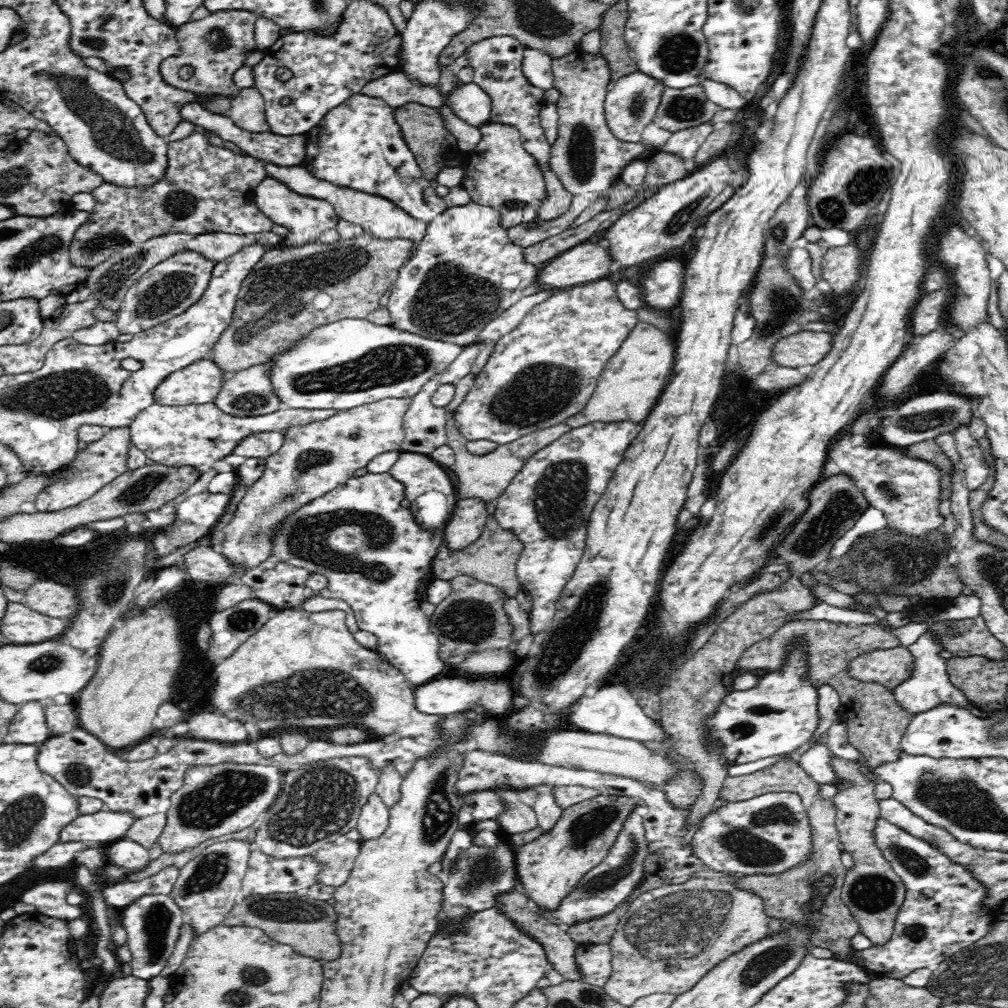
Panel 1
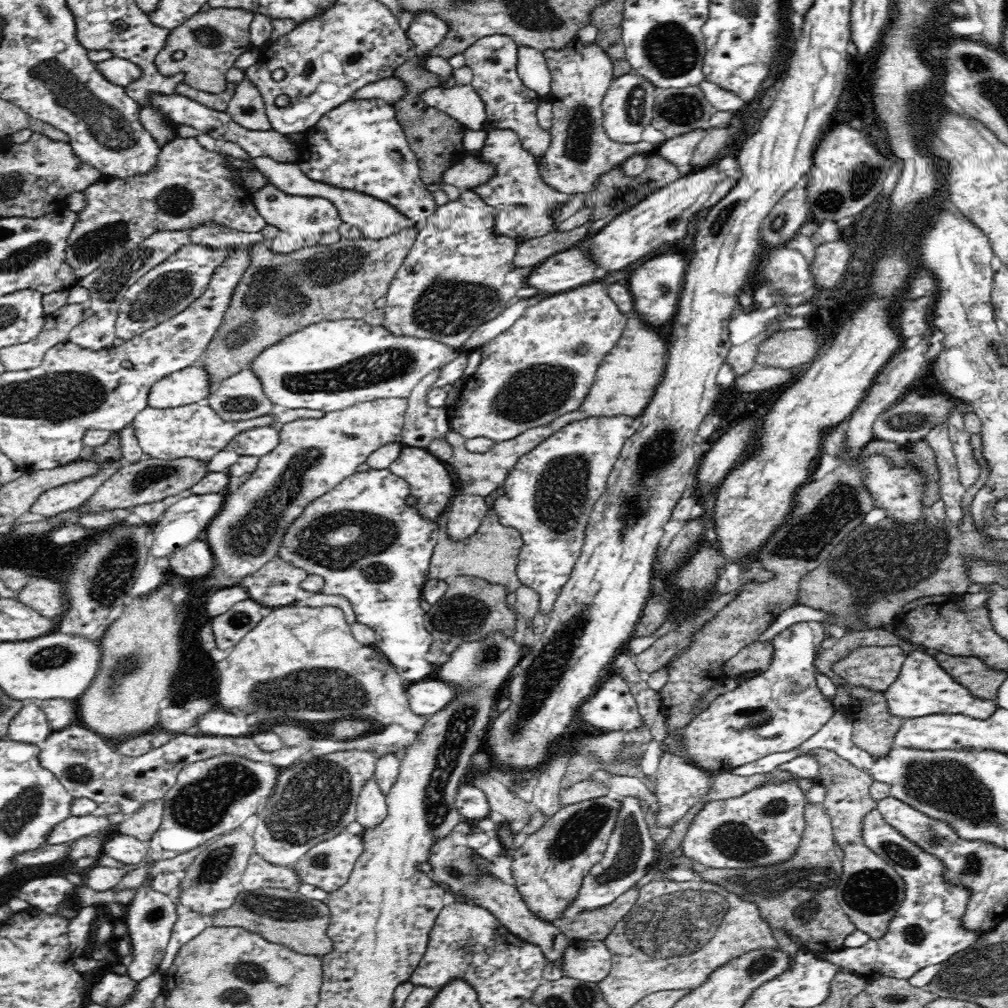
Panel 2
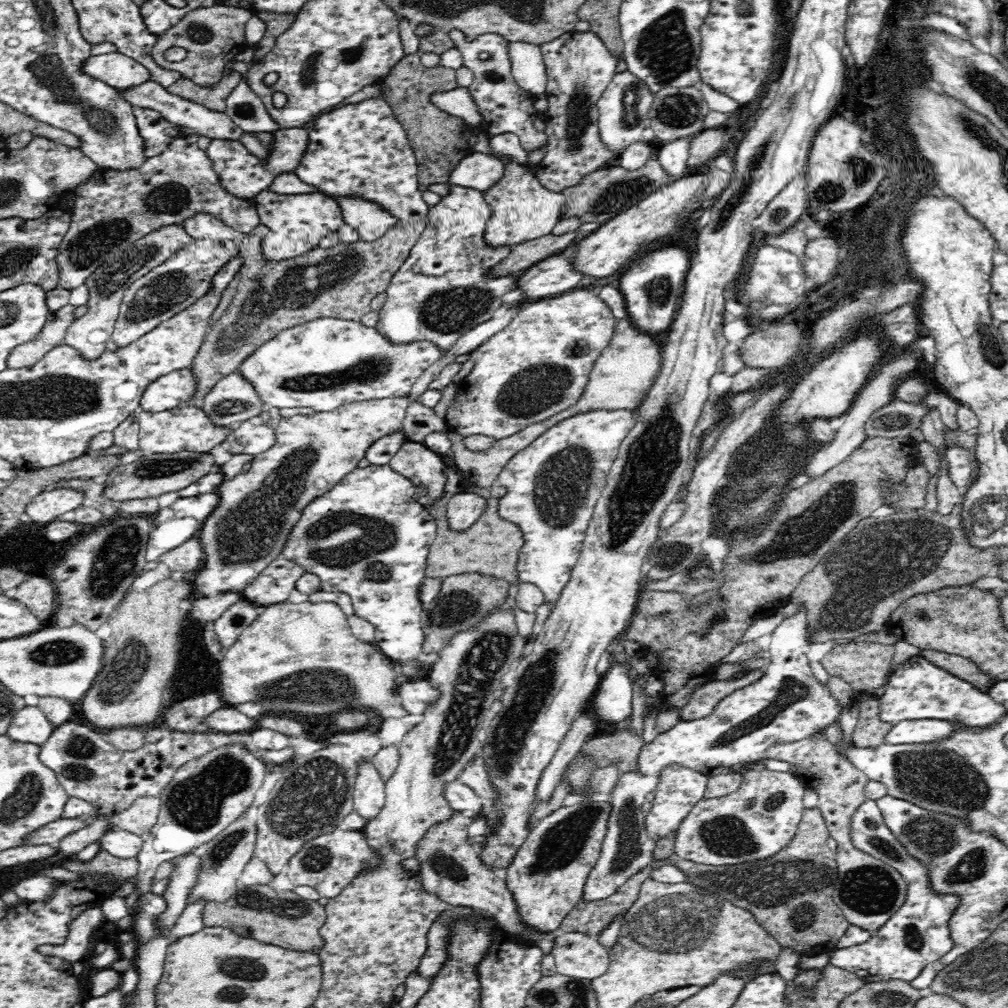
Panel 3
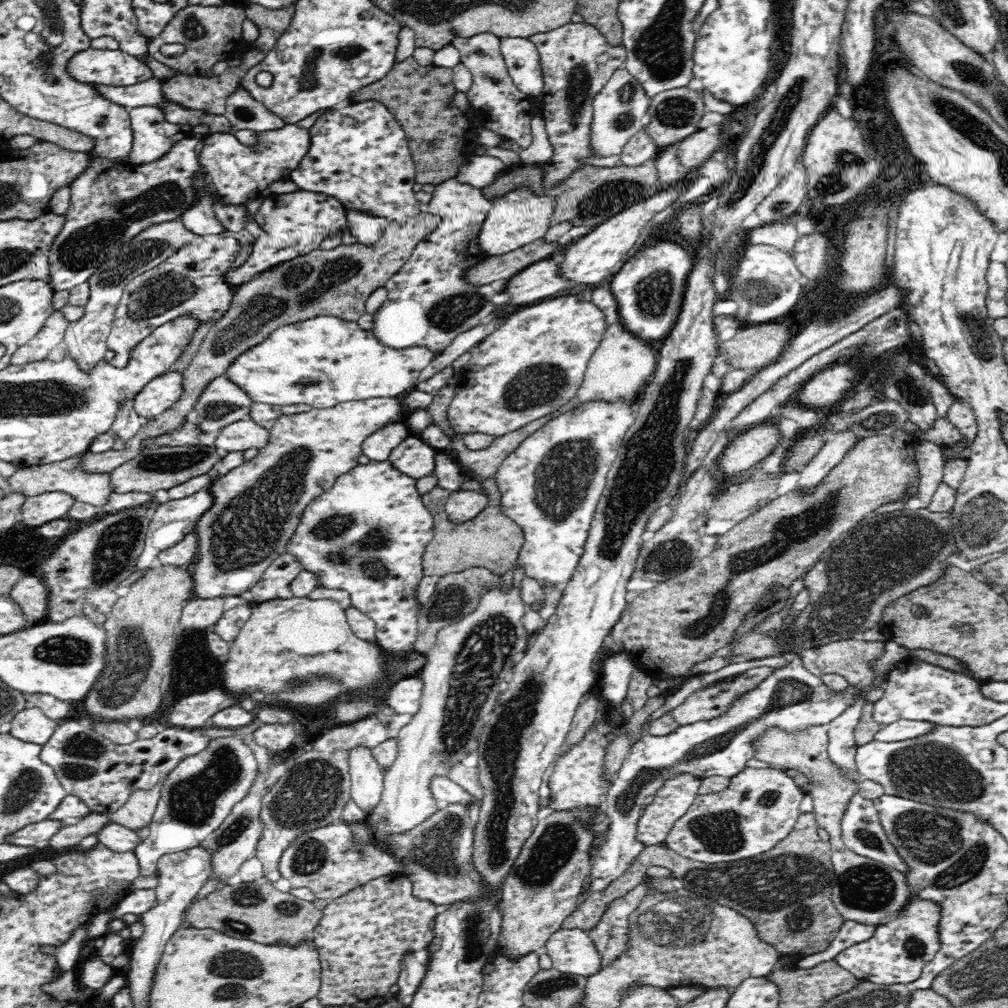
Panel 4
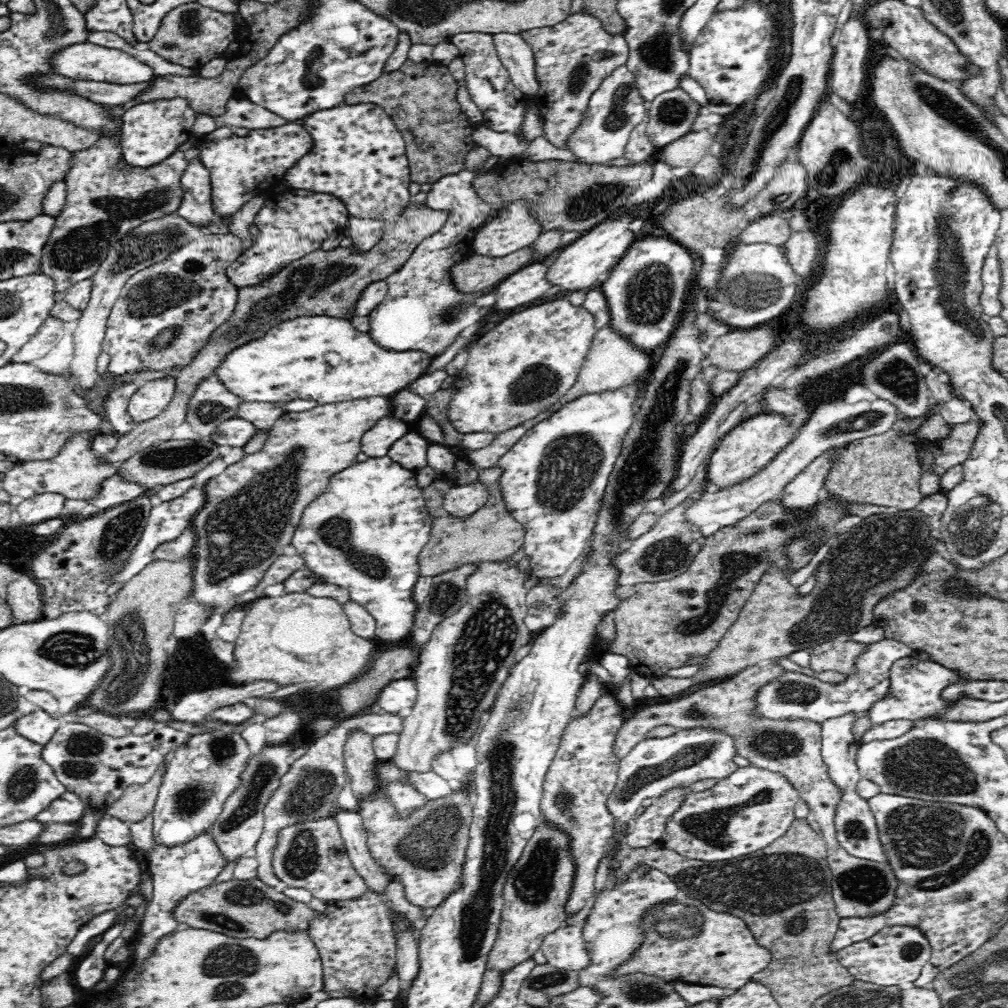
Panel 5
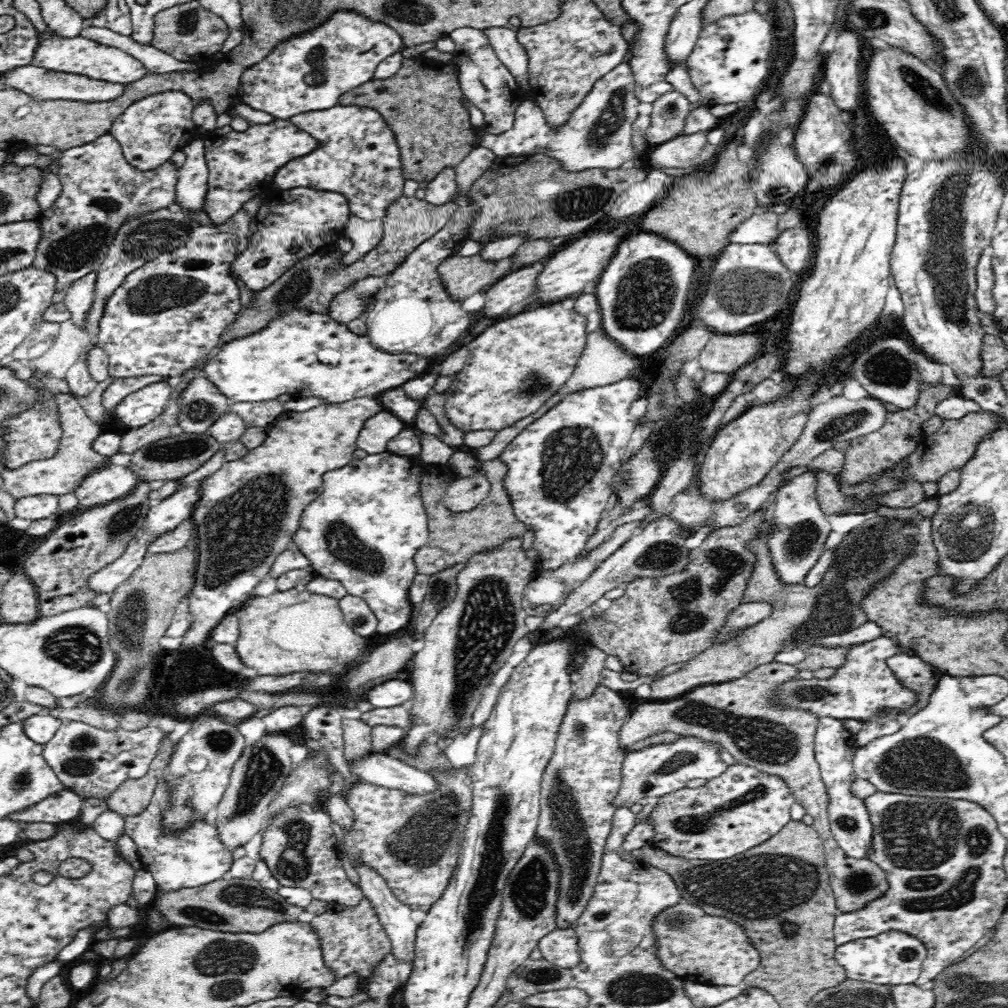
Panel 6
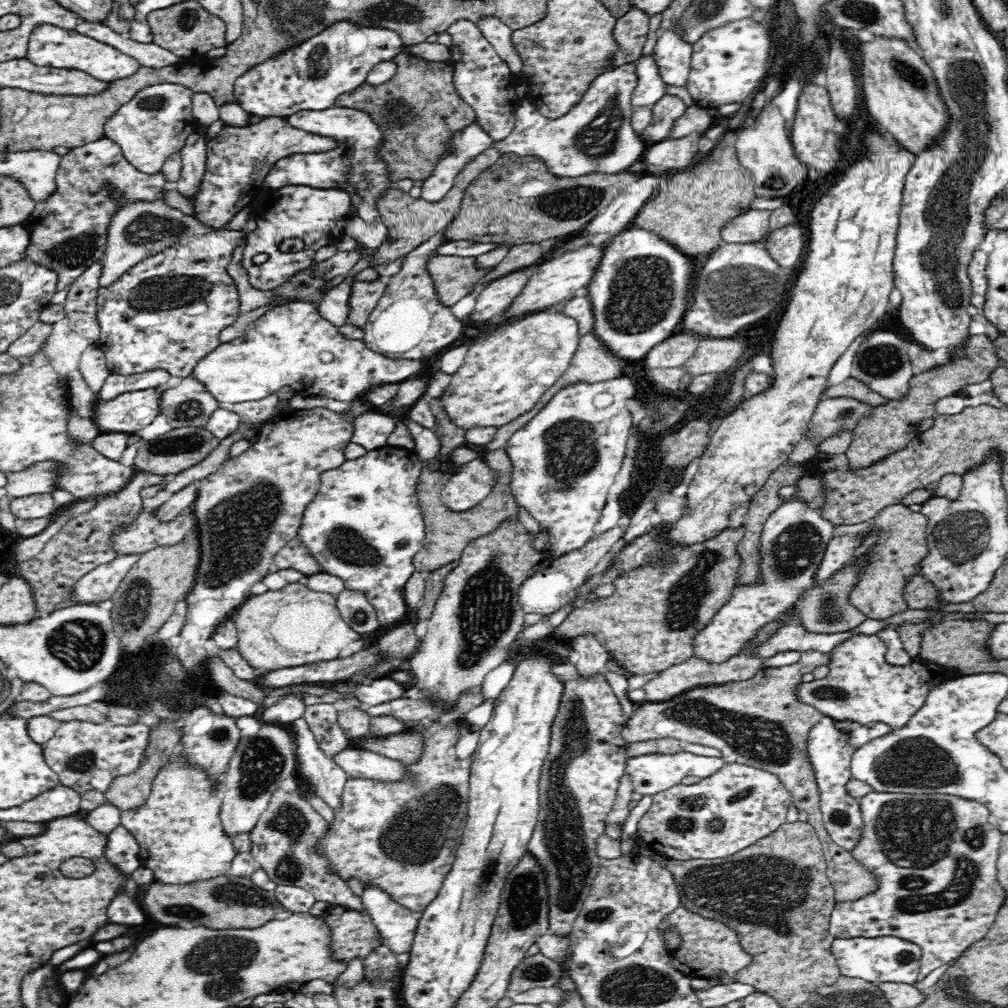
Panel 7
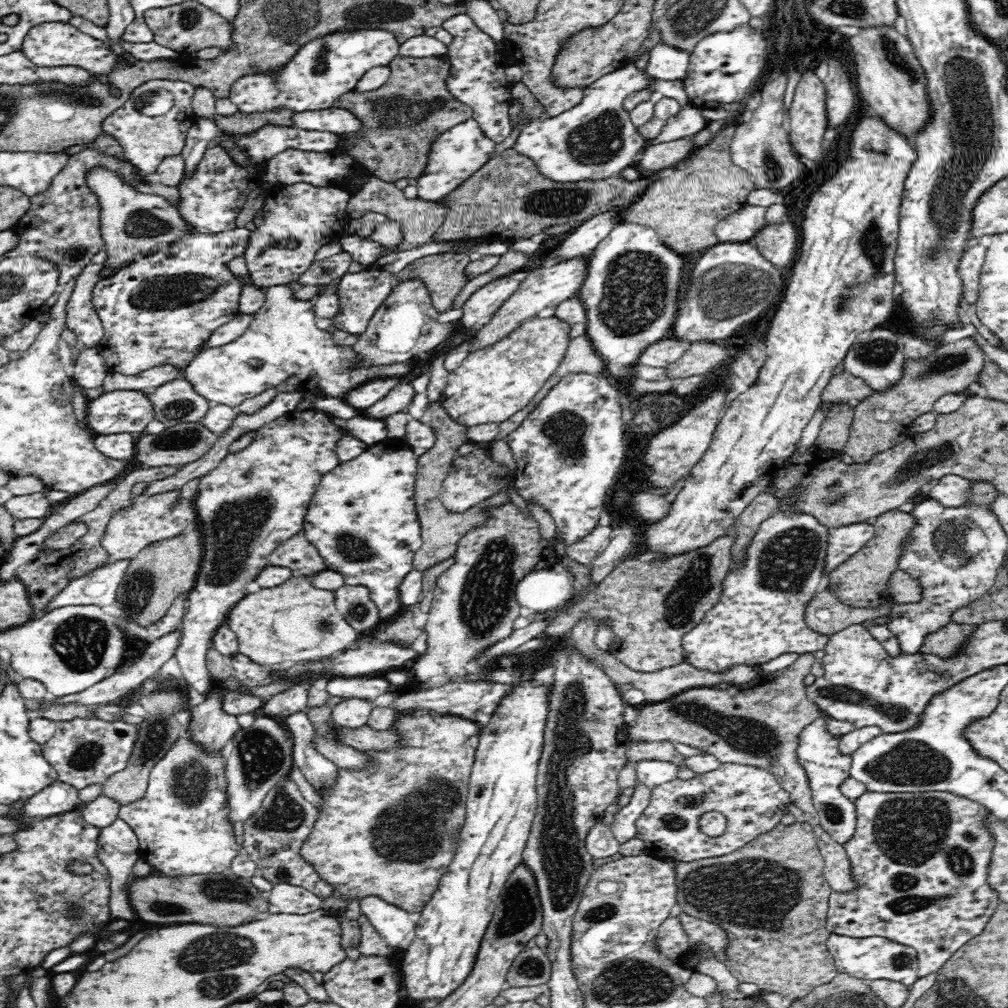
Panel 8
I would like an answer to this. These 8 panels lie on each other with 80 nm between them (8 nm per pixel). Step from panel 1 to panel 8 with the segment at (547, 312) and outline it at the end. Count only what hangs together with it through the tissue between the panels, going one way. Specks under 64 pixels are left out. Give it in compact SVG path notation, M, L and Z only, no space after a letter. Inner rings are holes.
M536 316L524 320L524 323L516 326L508 336L467 354L461 365L449 374L448 384L446 384L446 389L441 396L441 405L456 423L467 428L486 423L503 423L519 410L526 408L534 395L540 392L548 380L558 372L557 368L566 356L572 340L570 329L570 324L556 318L556 316L551 318Z

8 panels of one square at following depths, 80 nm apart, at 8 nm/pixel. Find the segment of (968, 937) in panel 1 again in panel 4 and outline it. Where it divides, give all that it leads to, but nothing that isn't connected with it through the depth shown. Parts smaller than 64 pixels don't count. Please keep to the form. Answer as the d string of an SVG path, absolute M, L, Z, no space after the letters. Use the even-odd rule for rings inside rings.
M859 795L854 796L852 801L848 803L847 811L844 813L841 822L841 827L844 844L850 851L890 866L902 872L904 876L909 873L910 867L908 867L908 864L900 857L900 854L898 854L896 848L892 846L890 840L888 840L886 831L880 822L874 801L860 797ZM909 894L906 906L882 926L876 926L872 938L845 948L834 961L860 981L876 984L909 984L920 978L922 969L940 950L939 922L941 906L933 900Z

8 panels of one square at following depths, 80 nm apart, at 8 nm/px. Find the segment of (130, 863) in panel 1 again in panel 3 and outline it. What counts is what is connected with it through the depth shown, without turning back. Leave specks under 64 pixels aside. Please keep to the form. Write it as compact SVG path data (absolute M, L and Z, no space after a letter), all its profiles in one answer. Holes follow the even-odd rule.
M111 827L100 840L101 849L122 860L137 860L142 850L141 836Z

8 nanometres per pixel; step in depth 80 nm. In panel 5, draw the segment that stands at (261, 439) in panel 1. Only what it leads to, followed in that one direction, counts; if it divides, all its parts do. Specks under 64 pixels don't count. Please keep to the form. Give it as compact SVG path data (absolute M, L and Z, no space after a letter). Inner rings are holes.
M240 417L225 420L214 431L212 441L218 446L244 448L260 432L250 421Z

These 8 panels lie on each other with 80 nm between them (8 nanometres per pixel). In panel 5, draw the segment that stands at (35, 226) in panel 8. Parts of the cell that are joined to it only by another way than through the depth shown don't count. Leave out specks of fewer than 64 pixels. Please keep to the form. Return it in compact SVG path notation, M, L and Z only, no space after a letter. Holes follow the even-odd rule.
M100 137L90 148L73 154L73 167L64 180L67 199L64 208L55 217L56 226L50 233L50 240L44 246L42 256L42 273L52 278L57 293L67 291L74 284L91 278L106 259L110 247L120 241L120 238L128 236L131 230L143 222L152 222L177 212L183 199L181 178L190 162L185 152L196 144L198 142L192 140L184 142L166 160L144 168L130 165L123 157L121 148L110 137Z

